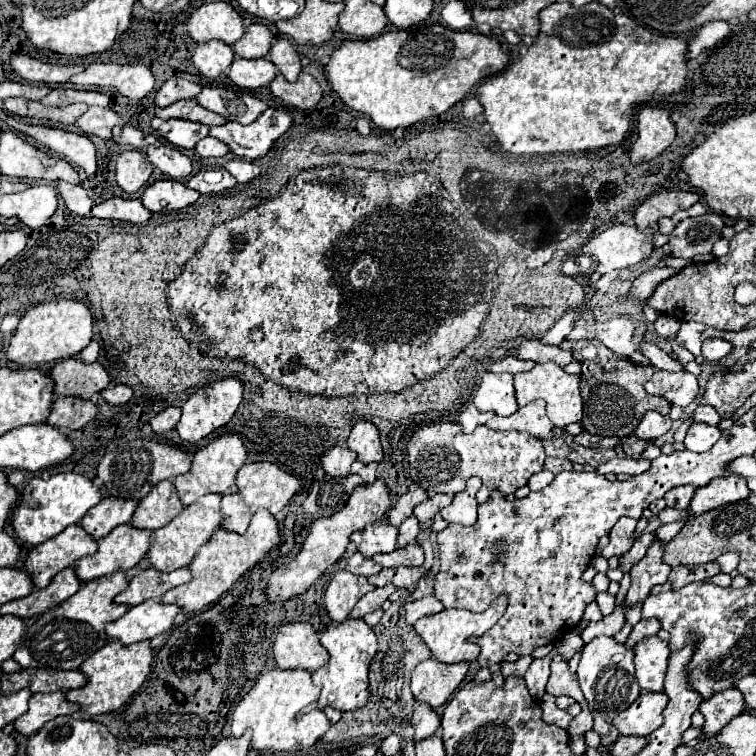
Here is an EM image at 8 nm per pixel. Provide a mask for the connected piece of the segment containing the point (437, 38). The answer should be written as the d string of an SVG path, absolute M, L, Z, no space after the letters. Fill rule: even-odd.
M416 25L372 39L344 41L326 65L326 79L348 107L368 113L376 127L392 131L446 113L486 77L506 69L508 63L510 53L502 49L496 37L452 31L442 25Z

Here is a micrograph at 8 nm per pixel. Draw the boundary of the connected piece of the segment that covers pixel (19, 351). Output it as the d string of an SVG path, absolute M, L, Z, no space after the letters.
M56 299L50 303L40 303L30 307L16 333L10 339L10 347L6 351L8 359L22 365L32 367L40 363L52 363L56 359L76 357L94 337L94 313L82 301L74 299Z

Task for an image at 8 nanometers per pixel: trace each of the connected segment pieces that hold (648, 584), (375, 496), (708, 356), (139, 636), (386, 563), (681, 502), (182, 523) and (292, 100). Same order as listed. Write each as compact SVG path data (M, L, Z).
M656 539L650 545L646 557L642 557L642 561L638 561L634 569L630 569L630 577L634 581L626 595L626 609L632 609L640 601L644 601L654 585L666 583L668 575L670 575L670 565L662 561L662 543Z
M376 479L372 485L358 485L358 489L354 489L354 493L350 495L348 503L344 505L344 509L340 513L334 513L332 517L324 517L324 519L316 519L310 527L310 533L302 545L302 551L286 565L278 567L272 575L270 575L270 583L268 583L268 599L270 601L284 601L290 599L294 595L300 595L304 591L308 591L308 587L332 565L336 563L342 553L346 551L348 545L348 537L354 531L360 531L366 525L378 523L384 515L384 511L390 507L392 499L390 499L390 489L386 487L384 479Z
M706 339L704 343L702 343L702 357L706 359L706 361L710 361L710 363L714 363L714 361L720 361L722 357L726 357L730 351L732 351L734 347L728 343L728 341L724 341L724 339Z
M158 599L144 601L142 605L130 607L118 621L106 625L106 635L110 639L120 639L124 645L154 639L174 625L178 613L182 613L182 609L176 605L164 605Z
M410 543L406 547L398 547L396 551L388 555L374 555L372 561L376 561L382 567L420 567L424 563L422 547L416 543Z
M692 485L674 487L664 497L666 505L674 507L674 509L688 509L688 503L690 503L690 497L694 497L694 491L696 491L696 487L692 487Z
M218 493L204 495L196 503L188 505L166 527L152 531L152 545L150 545L150 551L148 551L150 565L156 567L158 571L164 571L164 573L174 571L178 567L188 567L190 561L198 555L198 549L202 549L202 545L206 545L206 541L210 541L214 531L218 531L222 527L220 501L222 501L222 495L218 495Z
M278 73L278 77L270 83L270 91L284 103L302 111L314 109L322 99L322 85L308 73L300 73L294 83L286 81L286 77Z

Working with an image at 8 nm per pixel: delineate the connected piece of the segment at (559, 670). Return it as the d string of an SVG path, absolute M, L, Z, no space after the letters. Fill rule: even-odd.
M554 655L554 659L552 659L546 691L550 695L572 695L580 705L586 701L580 687L578 687L576 677L568 671L568 663L560 655Z

